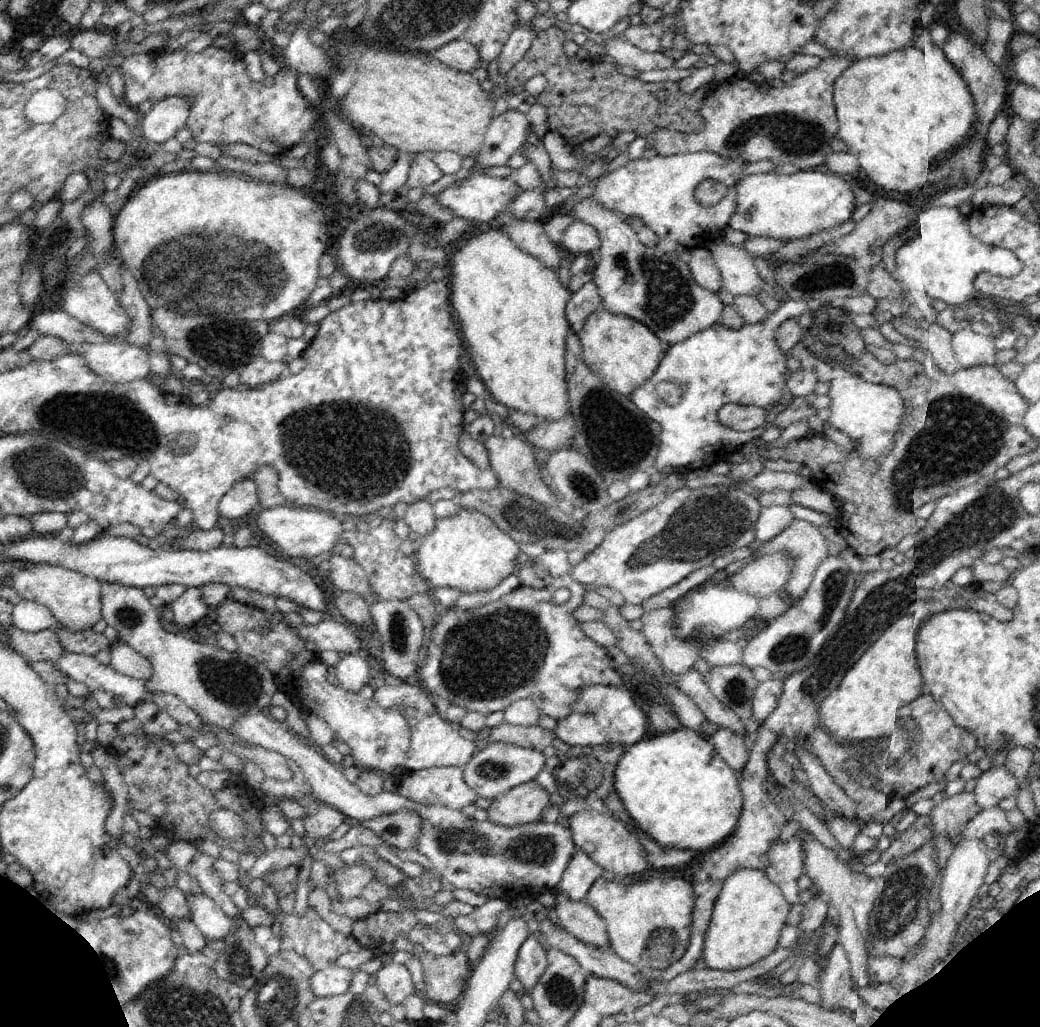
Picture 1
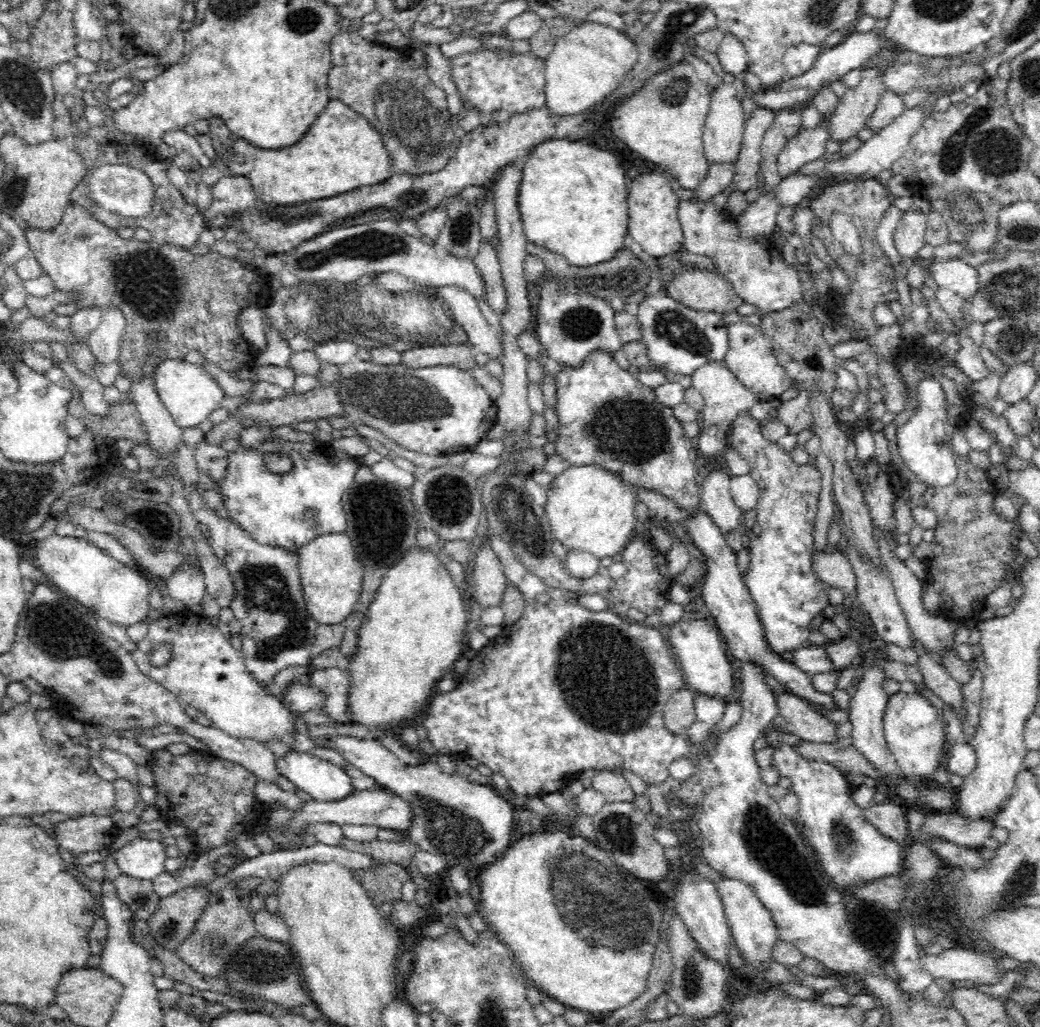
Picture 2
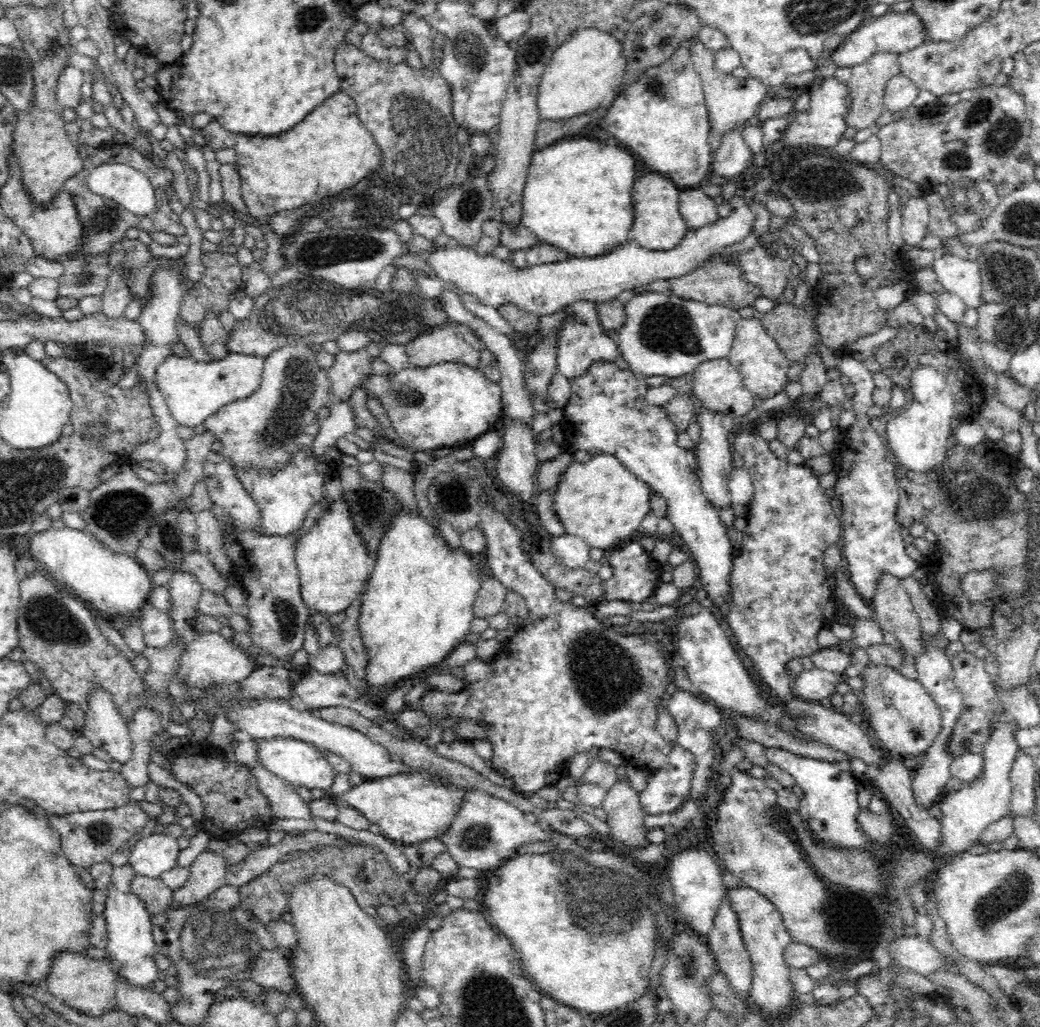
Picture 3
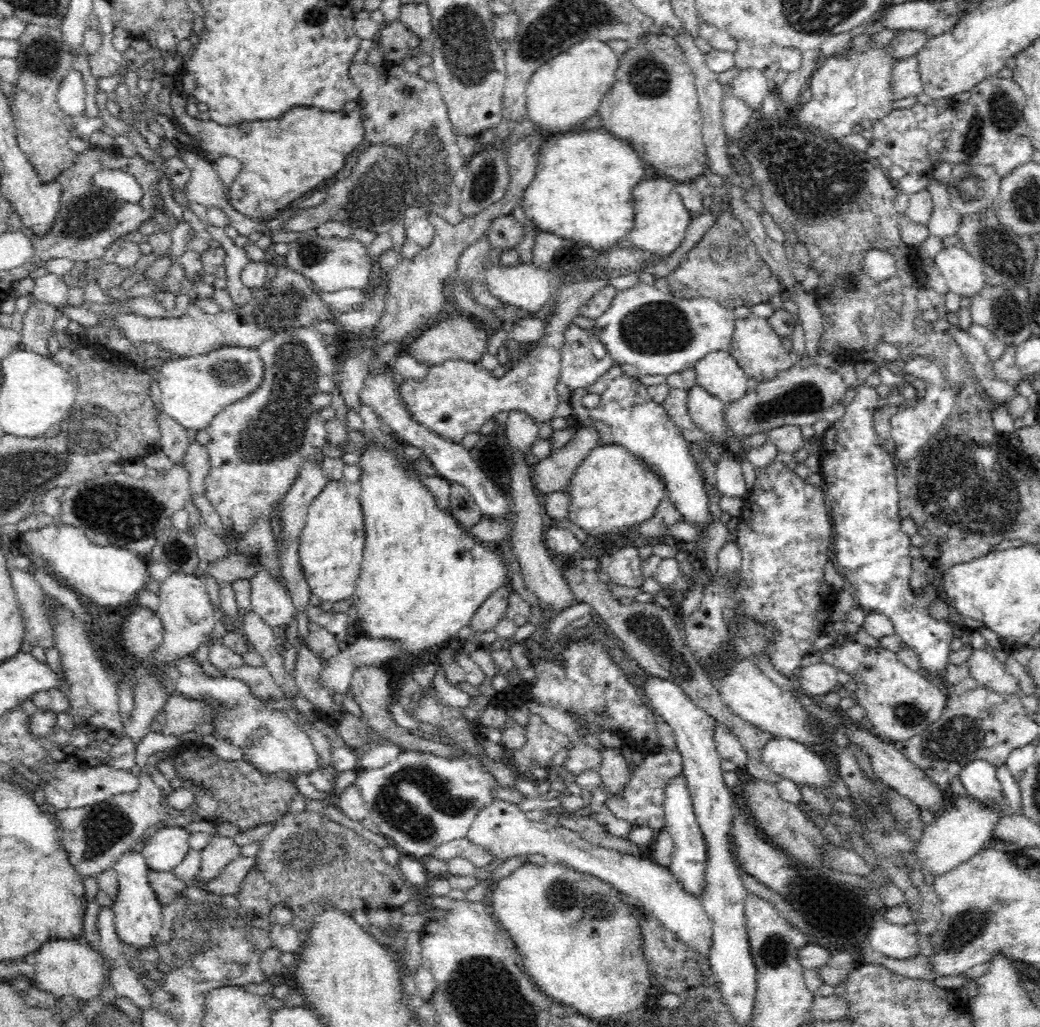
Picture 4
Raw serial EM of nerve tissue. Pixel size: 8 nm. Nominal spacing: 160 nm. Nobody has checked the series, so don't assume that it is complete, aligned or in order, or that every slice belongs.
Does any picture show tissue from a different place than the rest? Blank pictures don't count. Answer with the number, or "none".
none

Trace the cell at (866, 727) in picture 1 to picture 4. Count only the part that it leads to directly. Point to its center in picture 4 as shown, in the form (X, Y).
(283, 159)

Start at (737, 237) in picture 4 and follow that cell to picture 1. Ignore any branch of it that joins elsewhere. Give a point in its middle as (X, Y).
(522, 804)

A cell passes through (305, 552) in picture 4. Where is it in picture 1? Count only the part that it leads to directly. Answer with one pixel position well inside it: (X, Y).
(622, 353)

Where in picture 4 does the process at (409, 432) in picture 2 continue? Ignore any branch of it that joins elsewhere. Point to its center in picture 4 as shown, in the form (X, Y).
(455, 399)

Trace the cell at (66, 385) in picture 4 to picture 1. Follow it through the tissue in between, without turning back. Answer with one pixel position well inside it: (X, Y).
(935, 246)

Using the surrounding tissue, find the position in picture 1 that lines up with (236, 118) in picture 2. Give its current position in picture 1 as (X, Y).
(991, 627)

